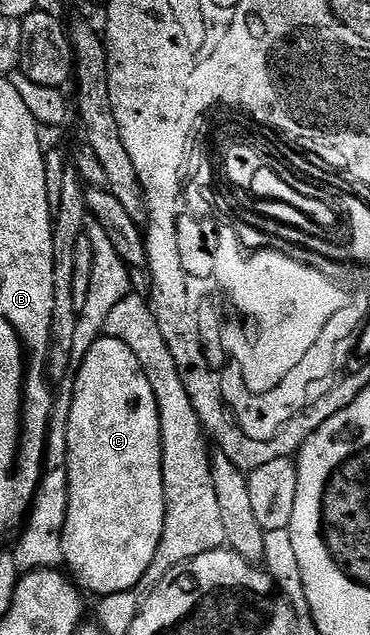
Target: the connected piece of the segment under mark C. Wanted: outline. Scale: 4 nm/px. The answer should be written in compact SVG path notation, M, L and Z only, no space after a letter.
M99 337L93 344L93 348L89 348L89 352L83 357L83 361L78 363L74 374L69 428L67 429L67 439L69 440L69 452L67 453L69 508L65 516L61 558L64 563L67 561L68 568L66 567L66 569L69 571L70 577L84 591L92 590L95 596L135 590L142 583L149 564L153 564L153 556L157 556L157 544L161 544L161 532L165 528L167 501L165 500L165 487L163 487L161 420L159 419L159 409L157 408L157 396L153 396L153 384L149 384L149 376L145 376L145 372L141 368L141 360L137 360L137 356L133 356L133 348L129 348L129 344L125 344L116 338Z

